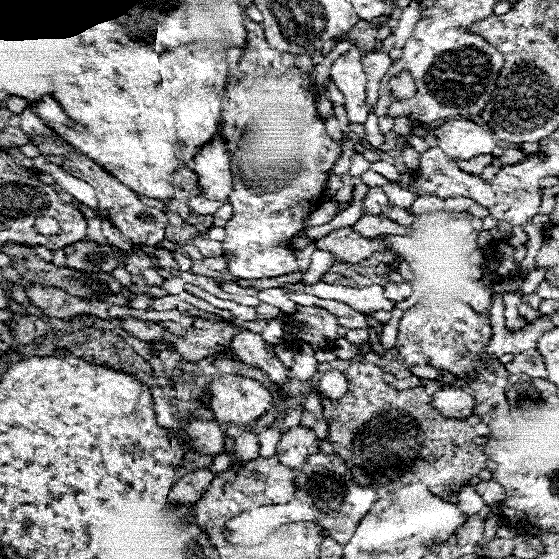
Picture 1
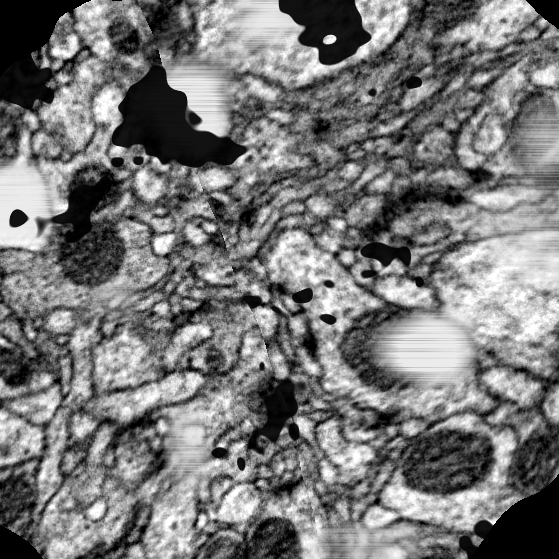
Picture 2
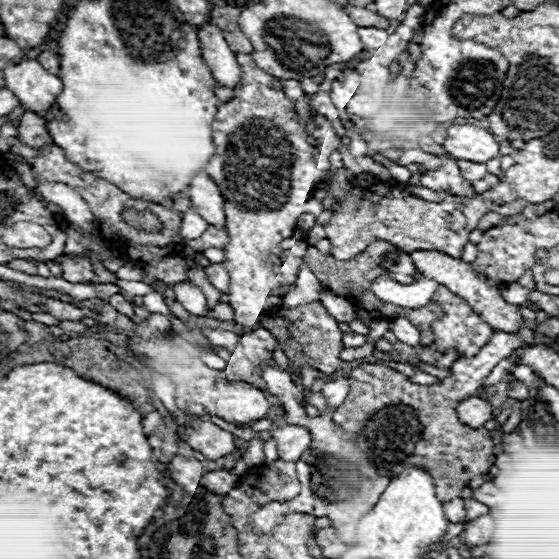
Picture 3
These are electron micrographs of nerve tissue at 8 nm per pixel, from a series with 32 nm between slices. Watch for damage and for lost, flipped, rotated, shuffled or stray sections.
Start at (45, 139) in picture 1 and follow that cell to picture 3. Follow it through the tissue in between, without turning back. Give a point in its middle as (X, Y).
(32, 130)

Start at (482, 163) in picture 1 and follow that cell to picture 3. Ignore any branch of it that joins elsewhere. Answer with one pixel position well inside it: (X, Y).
(471, 172)

